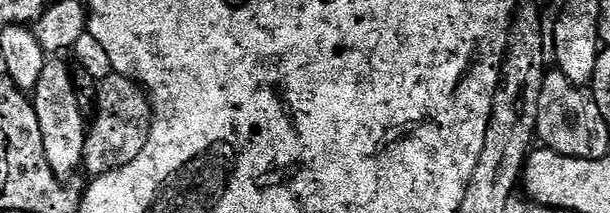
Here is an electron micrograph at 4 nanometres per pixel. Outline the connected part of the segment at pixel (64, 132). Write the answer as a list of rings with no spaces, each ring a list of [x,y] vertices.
[[[46,59],[43,74],[39,76],[39,82],[31,94],[31,99],[35,114],[39,118],[47,162],[58,178],[69,178],[74,175],[72,172],[76,168],[82,167],[85,159],[87,116],[79,106],[70,65],[65,65],[61,60],[64,59]]]

